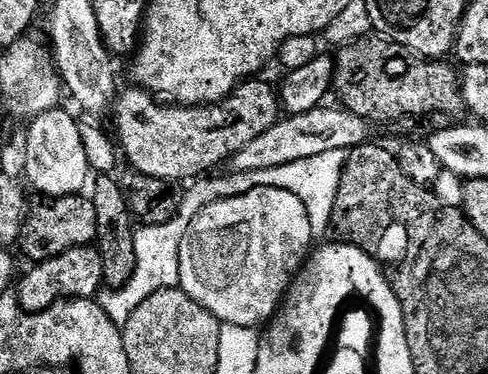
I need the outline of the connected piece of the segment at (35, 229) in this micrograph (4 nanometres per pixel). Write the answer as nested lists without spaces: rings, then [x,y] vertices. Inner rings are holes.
[[[80,193],[78,195],[57,195],[54,197],[43,197],[40,203],[32,202],[27,212],[27,220],[23,231],[19,235],[18,246],[23,247],[25,254],[31,258],[32,264],[44,263],[47,259],[56,259],[64,255],[70,247],[89,247],[97,240],[97,209],[93,209],[90,199]]]

